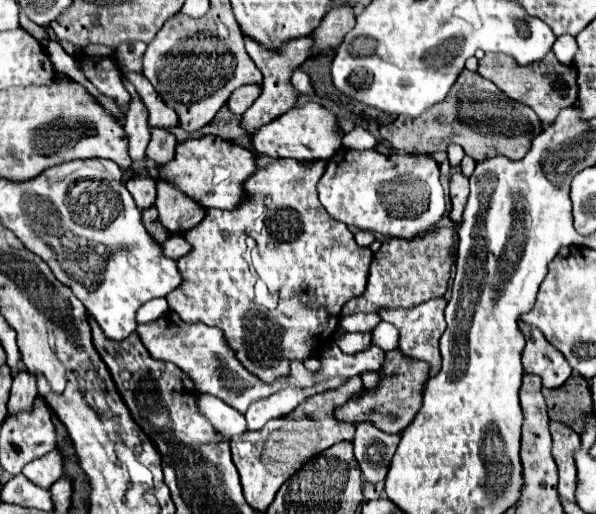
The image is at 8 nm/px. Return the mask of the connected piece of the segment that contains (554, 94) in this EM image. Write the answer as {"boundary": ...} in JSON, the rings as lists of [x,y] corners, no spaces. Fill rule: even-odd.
{"boundary":[[[488,52],[478,66],[478,74],[486,80],[494,82],[506,96],[516,102],[530,106],[544,124],[552,124],[562,108],[574,106],[578,102],[578,88],[576,88],[576,70],[572,66],[564,66],[556,60],[554,52],[550,52],[542,62],[530,66],[518,66],[512,56],[508,54],[494,54]],[[530,70],[530,72],[526,72]],[[534,70],[534,72],[532,72]]]}

